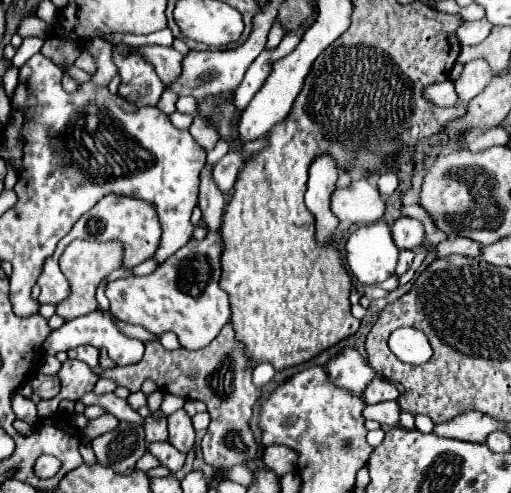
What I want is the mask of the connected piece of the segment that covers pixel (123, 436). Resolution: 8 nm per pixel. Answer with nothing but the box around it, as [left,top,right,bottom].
[92,422,146,474]

